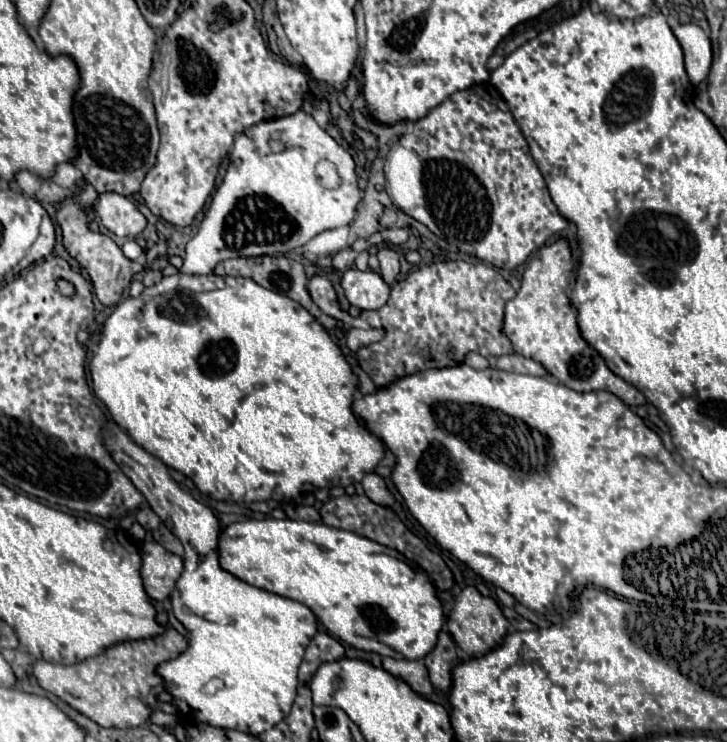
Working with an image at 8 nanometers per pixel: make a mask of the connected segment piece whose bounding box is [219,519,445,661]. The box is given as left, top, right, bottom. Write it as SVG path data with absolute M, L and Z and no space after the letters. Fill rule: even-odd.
M293 519L233 523L219 537L219 561L225 571L307 605L329 633L355 649L415 661L435 647L445 613L429 575L395 555L357 533Z

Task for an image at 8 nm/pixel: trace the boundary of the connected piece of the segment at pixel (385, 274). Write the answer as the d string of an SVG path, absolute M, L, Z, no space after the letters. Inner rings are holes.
M379 249L377 257L381 263L381 277L385 279L385 283L395 283L395 277L399 275L399 253L395 249Z

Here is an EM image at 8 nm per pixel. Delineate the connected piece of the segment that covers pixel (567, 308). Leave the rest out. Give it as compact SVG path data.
M559 239L551 245L543 245L533 259L529 261L521 289L517 291L515 299L511 299L505 307L505 333L513 343L515 353L539 361L549 375L561 381L565 387L575 391L609 391L617 395L629 407L639 407L647 403L645 395L627 383L625 379L617 377L605 363L605 359L581 337L577 325L577 311L571 305L563 285L569 283L571 271L575 267L575 259L567 239Z

